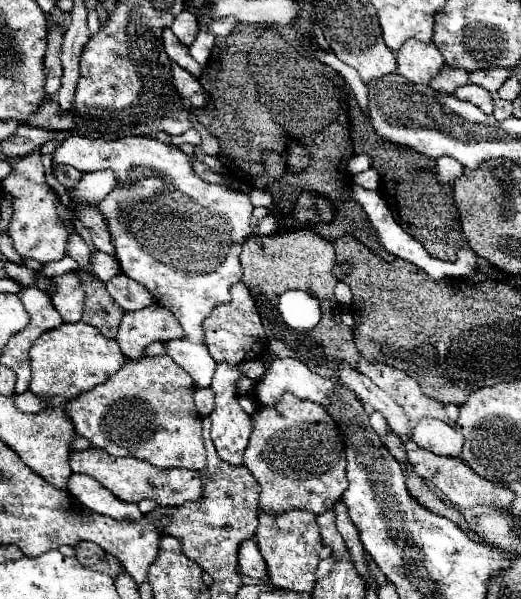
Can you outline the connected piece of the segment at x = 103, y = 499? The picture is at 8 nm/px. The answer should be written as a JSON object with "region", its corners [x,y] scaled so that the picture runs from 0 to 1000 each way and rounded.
{"region":[[[142,791],[134,798],[134,825],[150,831],[165,848],[177,848],[177,855],[207,858],[215,865],[246,865],[246,868],[269,868],[273,855],[261,841],[246,841],[226,835],[219,825],[211,825],[196,808],[188,808],[180,798],[161,791]]]}

